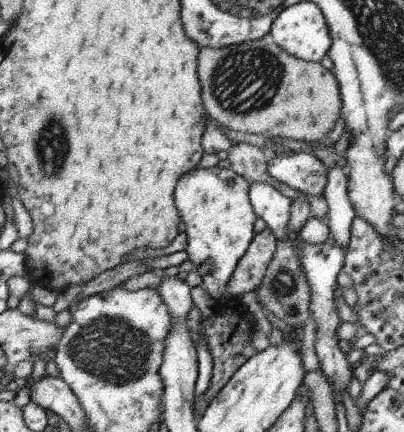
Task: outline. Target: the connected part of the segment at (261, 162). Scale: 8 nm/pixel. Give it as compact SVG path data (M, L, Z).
M239 142L228 151L228 154L231 168L240 177L243 177L249 185L256 182L270 184L291 200L300 197L302 194L301 191L292 189L292 187L274 179L268 173L267 163L269 156L259 147Z

